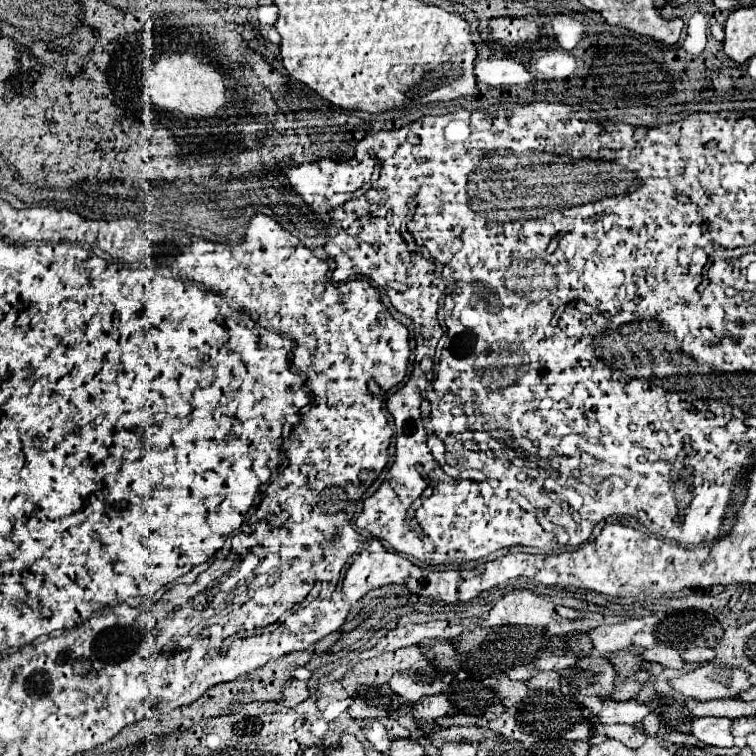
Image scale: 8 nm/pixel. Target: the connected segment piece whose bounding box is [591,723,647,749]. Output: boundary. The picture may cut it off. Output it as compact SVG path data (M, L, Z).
M593 723L591 729L599 735L605 735L609 739L621 741L629 749L639 749L645 743L645 733L639 731L633 725L603 725L603 723Z

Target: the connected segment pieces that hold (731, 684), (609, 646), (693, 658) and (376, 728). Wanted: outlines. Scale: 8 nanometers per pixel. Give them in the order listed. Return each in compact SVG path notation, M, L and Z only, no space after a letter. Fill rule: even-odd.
M701 665L695 671L671 679L669 685L681 695L697 701L731 699L751 687L749 675L743 669L723 665Z
M625 619L615 625L599 625L589 631L589 639L595 651L613 653L631 647L631 639L635 633L643 631L643 619Z
M693 647L693 649L685 649L681 653L681 657L685 663L709 663L709 661L713 661L715 651L707 649L707 647Z
M367 721L361 731L367 737L367 741L373 745L375 751L379 751L379 753L387 753L389 751L391 739L389 739L385 727L379 721Z

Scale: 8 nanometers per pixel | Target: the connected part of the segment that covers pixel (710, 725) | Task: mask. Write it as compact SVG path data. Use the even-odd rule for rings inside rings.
M701 717L693 719L689 733L693 733L693 737L705 745L733 747L733 735L729 733L731 723L733 721L727 717Z

